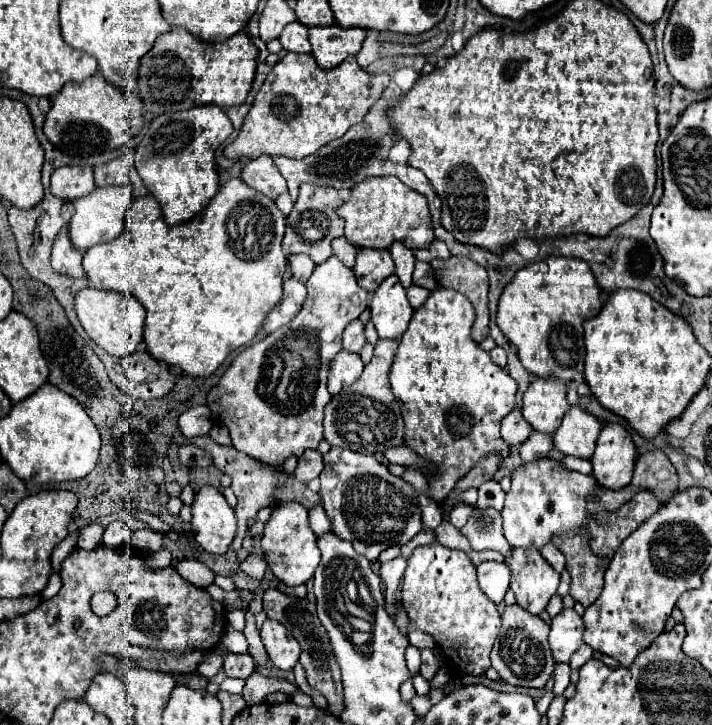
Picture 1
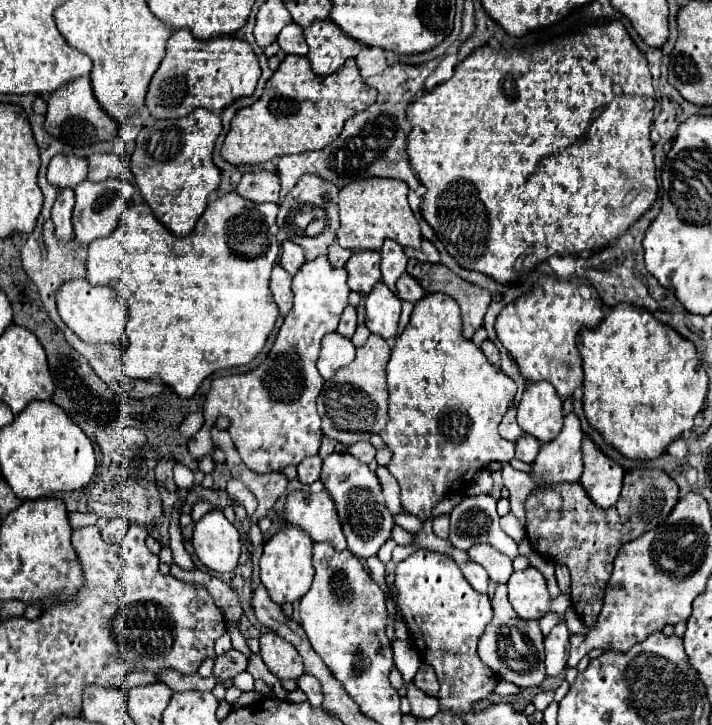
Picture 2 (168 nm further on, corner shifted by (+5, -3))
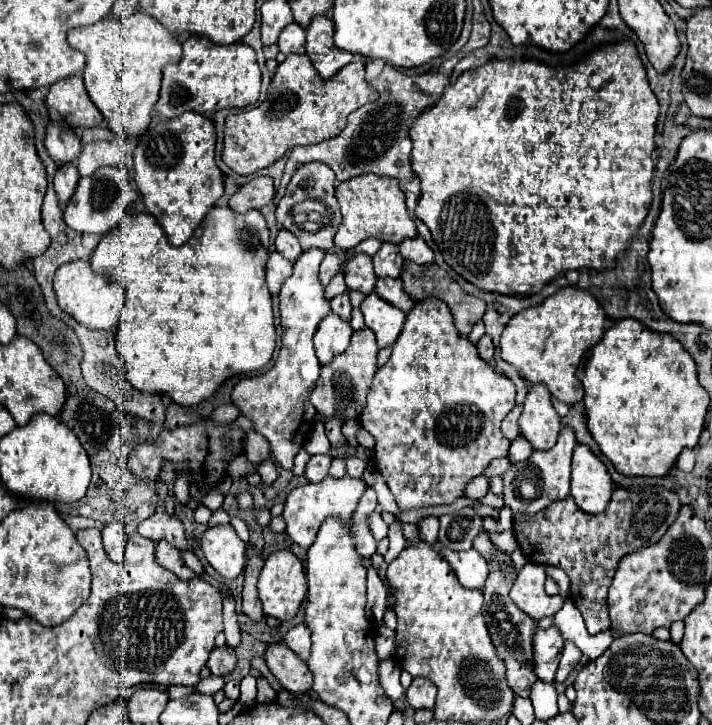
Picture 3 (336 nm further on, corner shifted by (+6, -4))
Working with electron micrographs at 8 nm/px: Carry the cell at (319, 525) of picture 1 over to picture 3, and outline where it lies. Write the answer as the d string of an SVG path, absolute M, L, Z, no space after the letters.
M326 476L322 482L318 484L306 484L306 486L298 486L294 488L288 498L286 498L286 506L284 506L284 520L286 520L286 534L290 536L290 540L302 548L308 548L312 542L314 542L314 536L320 528L320 524L326 520L326 518L336 518L336 520L342 520L346 522L350 518L350 514L354 512L362 492L366 488L366 482L362 478L350 478L350 476L344 476L344 478L330 478Z

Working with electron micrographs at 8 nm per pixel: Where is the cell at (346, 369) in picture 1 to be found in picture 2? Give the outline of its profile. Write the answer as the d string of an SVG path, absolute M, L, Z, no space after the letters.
M327 333L321 341L321 355L317 361L317 369L323 379L331 379L331 375L339 369L345 367L355 359L355 345L351 339L345 339L343 335Z

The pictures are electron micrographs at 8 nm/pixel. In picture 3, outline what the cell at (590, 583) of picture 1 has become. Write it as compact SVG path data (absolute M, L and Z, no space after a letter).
M664 486L616 488L602 514L590 516L582 512L572 496L556 500L550 508L544 508L534 516L514 514L514 536L528 562L560 566L568 574L570 598L582 612L588 632L598 634L610 628L606 596L620 558L660 540L676 520L678 510L680 500L676 492L666 490Z

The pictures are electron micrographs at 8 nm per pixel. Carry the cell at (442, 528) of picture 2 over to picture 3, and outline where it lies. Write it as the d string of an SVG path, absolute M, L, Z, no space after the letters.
M428 516L424 520L418 522L418 530L420 530L420 536L422 540L426 540L428 544L434 544L438 540L438 528L440 528L440 522L436 516Z

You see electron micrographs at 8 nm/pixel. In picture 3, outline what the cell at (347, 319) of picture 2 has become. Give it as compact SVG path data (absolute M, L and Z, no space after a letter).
M340 294L340 296L332 298L332 312L342 320L352 318L352 306L350 306L350 300L348 300L348 294Z

